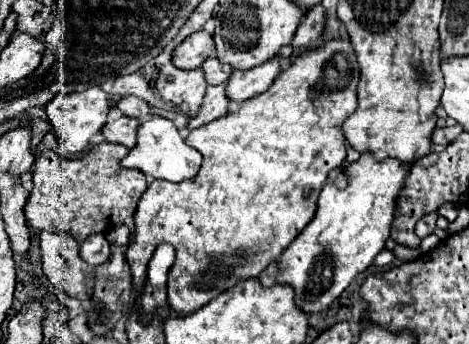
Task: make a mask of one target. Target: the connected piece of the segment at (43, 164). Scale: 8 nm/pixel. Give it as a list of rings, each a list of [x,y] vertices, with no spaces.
[[[120,116],[118,120],[106,122],[102,134],[108,142],[94,146],[88,154],[72,162],[64,162],[54,150],[40,152],[36,158],[36,170],[32,174],[34,188],[24,206],[28,224],[36,230],[66,232],[76,242],[82,242],[94,232],[104,232],[110,226],[128,224],[136,212],[140,196],[148,188],[144,174],[120,166],[120,160],[128,154],[130,148],[136,146],[138,126],[140,120],[128,116]]]

